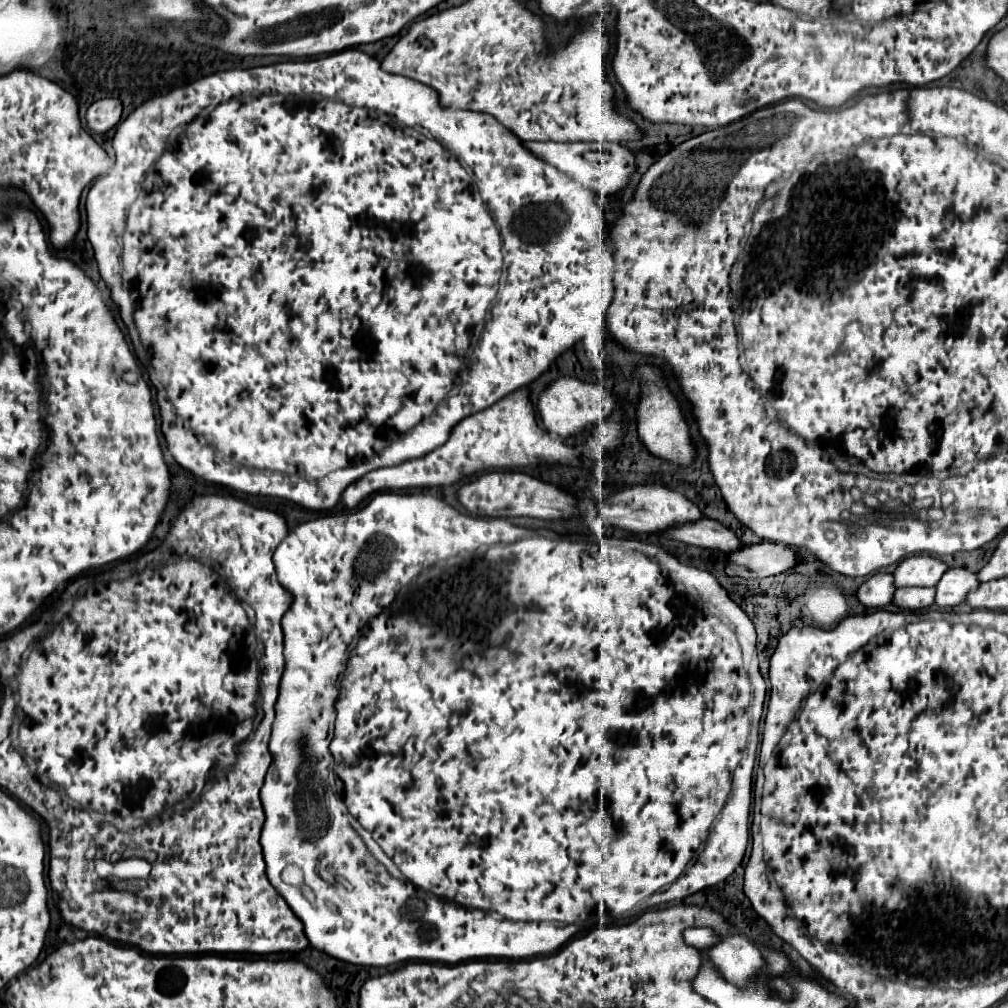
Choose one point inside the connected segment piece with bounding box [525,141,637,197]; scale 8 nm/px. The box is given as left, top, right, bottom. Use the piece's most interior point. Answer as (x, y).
(606, 167)

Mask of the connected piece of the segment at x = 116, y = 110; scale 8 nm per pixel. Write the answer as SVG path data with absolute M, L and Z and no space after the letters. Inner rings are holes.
M99 99L87 111L87 123L93 131L105 133L121 121L123 103L119 99Z

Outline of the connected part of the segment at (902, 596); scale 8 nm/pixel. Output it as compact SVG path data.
M903 587L895 591L893 603L903 609L919 611L935 603L935 587Z

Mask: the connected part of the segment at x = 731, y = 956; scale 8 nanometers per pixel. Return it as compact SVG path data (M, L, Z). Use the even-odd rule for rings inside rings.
M733 935L717 943L707 959L721 969L727 981L743 987L747 985L749 977L759 973L763 969L763 957L751 939L745 939L743 935Z

